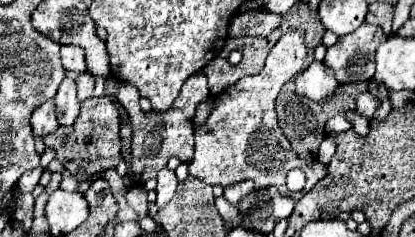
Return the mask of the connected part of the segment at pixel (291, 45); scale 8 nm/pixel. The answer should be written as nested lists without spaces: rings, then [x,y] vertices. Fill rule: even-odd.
[[[289,30],[271,48],[261,74],[245,76],[227,92],[215,96],[211,116],[205,120],[205,124],[195,128],[195,156],[189,162],[189,176],[221,188],[243,180],[253,180],[255,188],[277,186],[283,196],[293,196],[285,186],[285,176],[289,170],[301,168],[307,174],[307,186],[301,192],[295,192],[295,200],[299,200],[303,192],[311,190],[319,178],[327,174],[323,164],[317,160],[301,160],[291,150],[291,144],[279,128],[275,116],[275,98],[281,86],[303,70],[305,54],[307,48],[303,42],[303,30]]]

